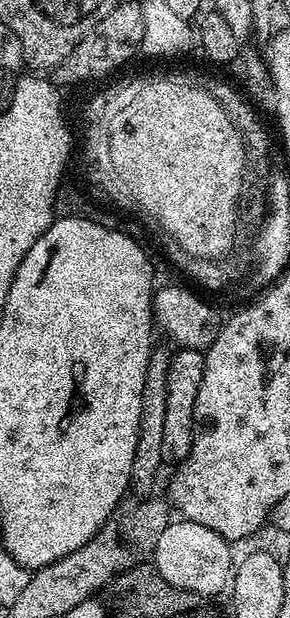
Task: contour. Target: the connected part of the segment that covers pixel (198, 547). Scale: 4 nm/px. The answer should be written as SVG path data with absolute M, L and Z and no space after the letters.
M184 518L178 521L170 521L159 534L158 544L151 555L152 566L169 583L169 587L178 593L194 592L197 596L213 596L224 588L226 591L235 564L235 559L229 553L230 541L215 534L215 530L207 530L207 526Z

